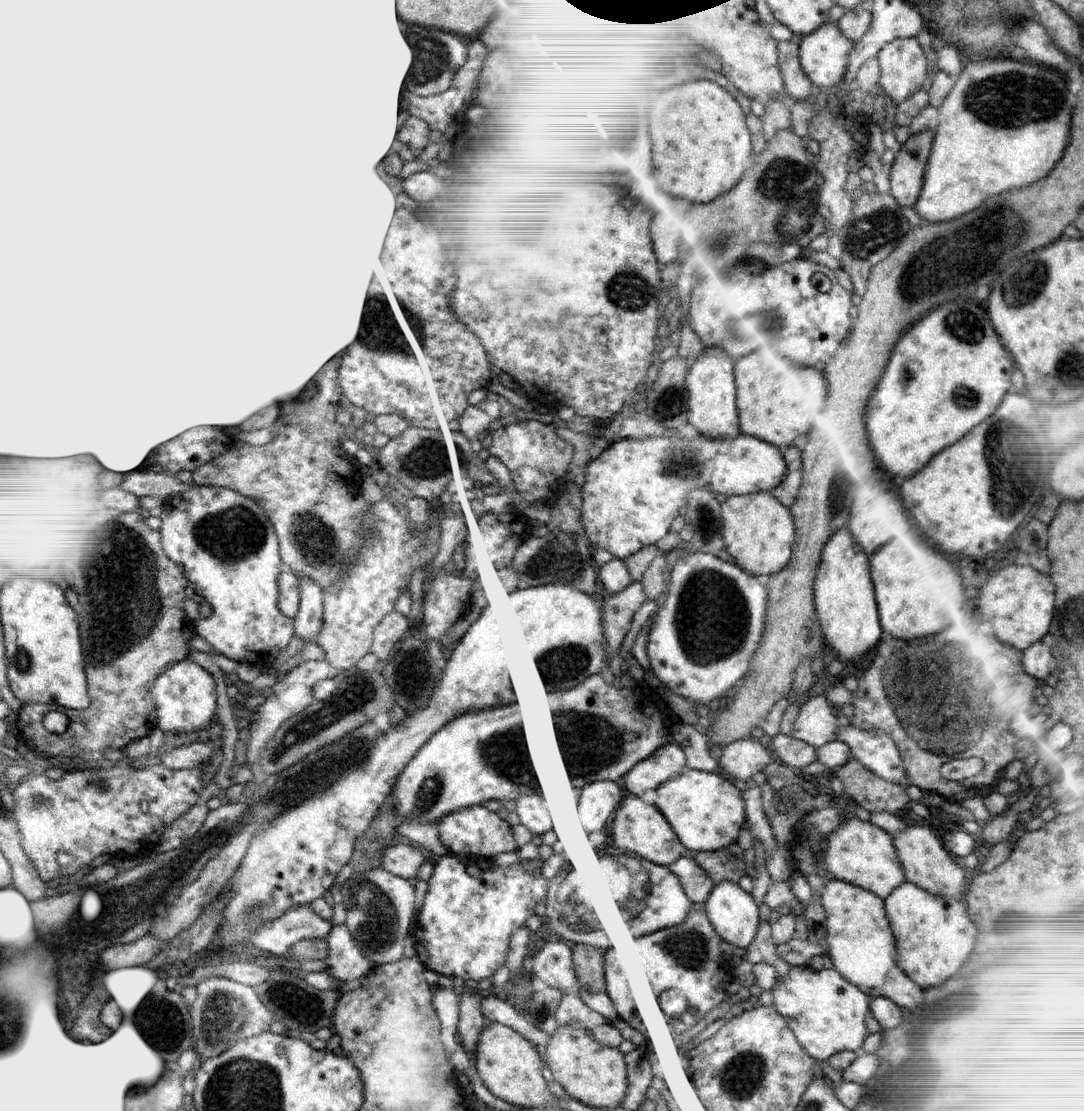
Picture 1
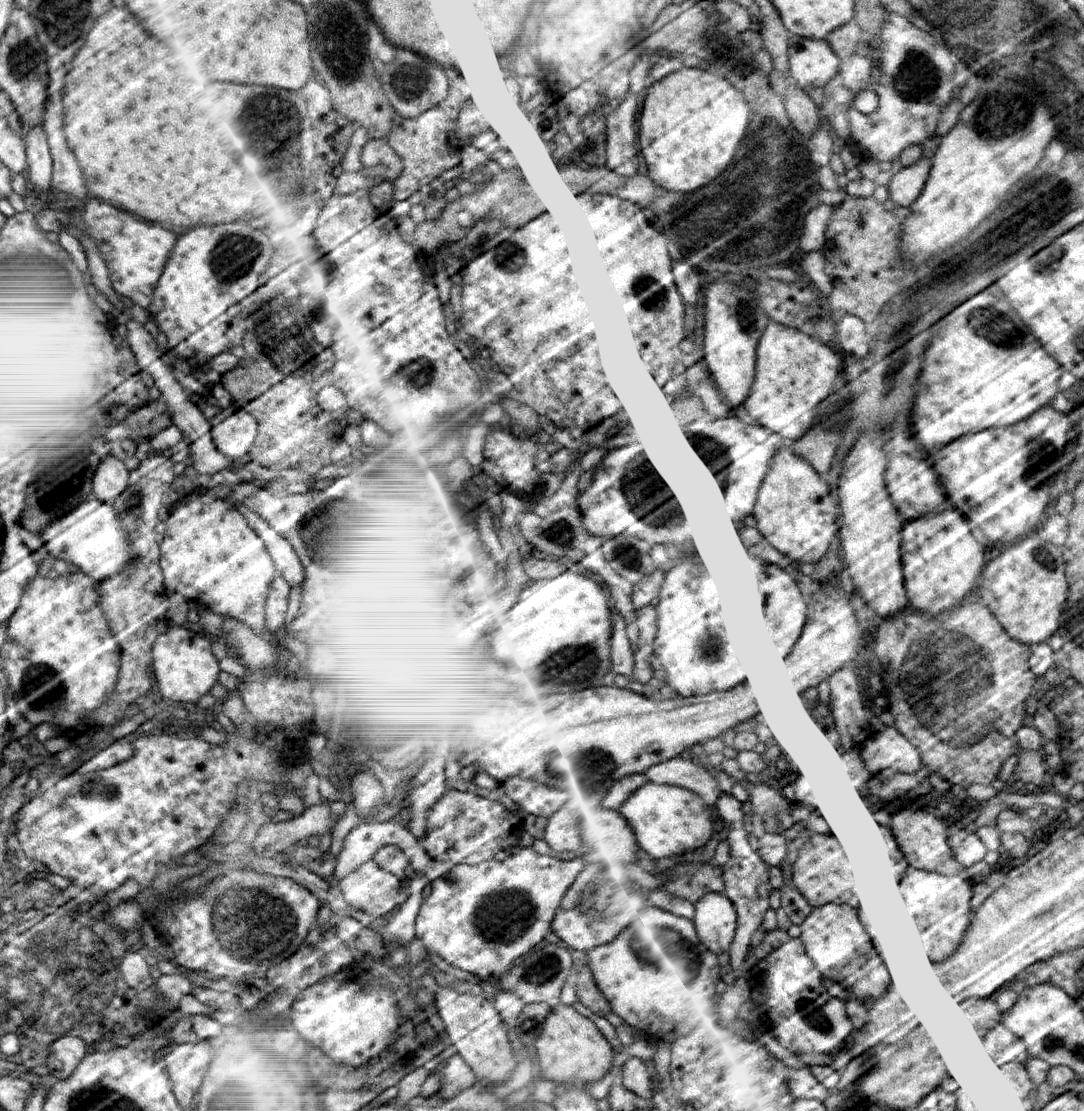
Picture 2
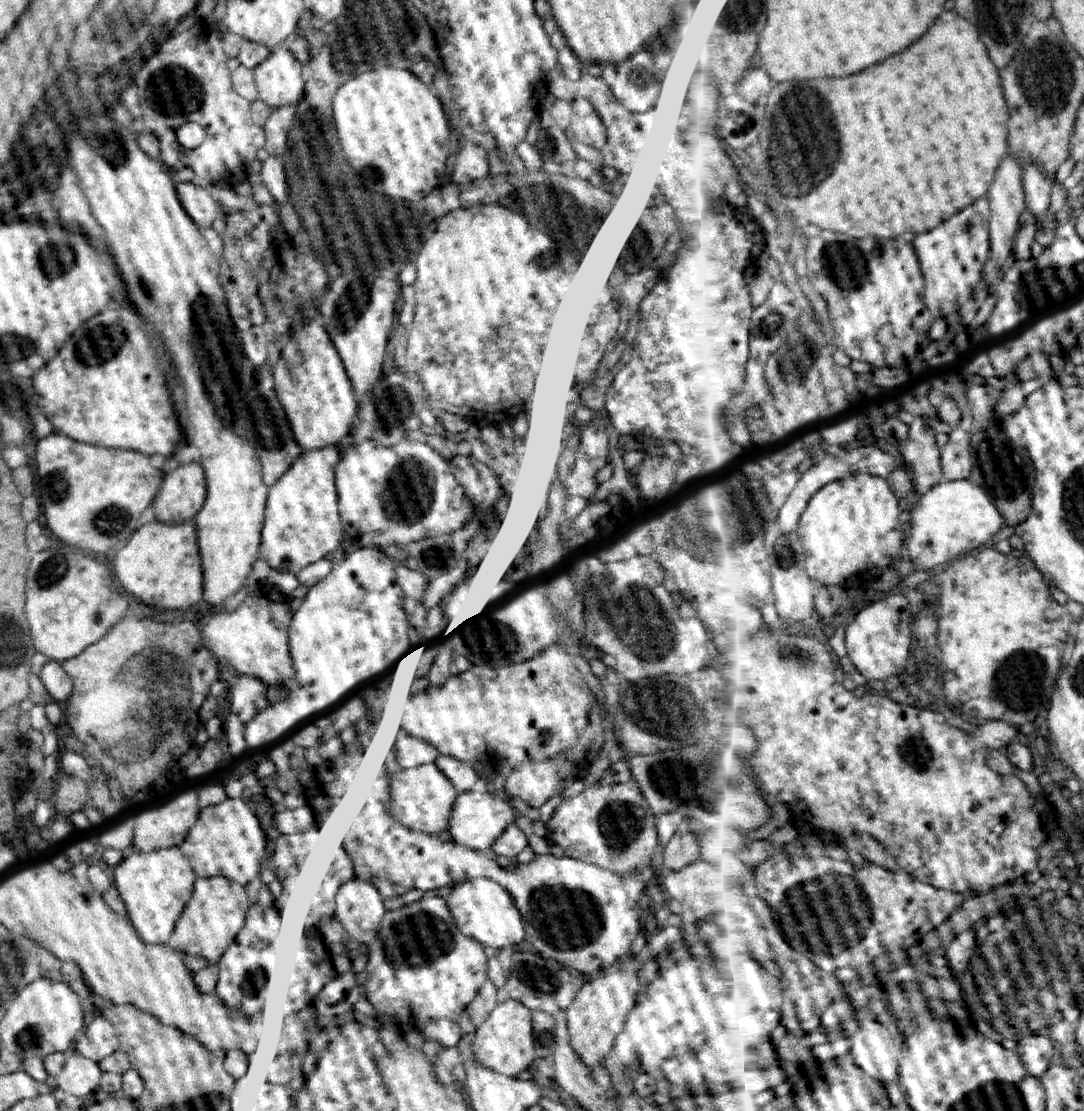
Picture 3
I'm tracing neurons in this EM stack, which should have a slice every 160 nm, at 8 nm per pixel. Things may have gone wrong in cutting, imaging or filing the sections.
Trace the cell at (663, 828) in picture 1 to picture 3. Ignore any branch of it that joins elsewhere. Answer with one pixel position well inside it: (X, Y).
(477, 819)

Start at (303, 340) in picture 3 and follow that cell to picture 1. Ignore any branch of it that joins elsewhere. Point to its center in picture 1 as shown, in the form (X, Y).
(777, 389)

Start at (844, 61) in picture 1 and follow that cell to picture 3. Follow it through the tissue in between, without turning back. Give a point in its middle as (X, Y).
(280, 80)

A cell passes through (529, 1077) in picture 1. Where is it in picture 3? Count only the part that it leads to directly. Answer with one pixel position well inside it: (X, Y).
(600, 1012)

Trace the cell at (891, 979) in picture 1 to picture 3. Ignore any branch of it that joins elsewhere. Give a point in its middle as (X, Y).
(217, 912)

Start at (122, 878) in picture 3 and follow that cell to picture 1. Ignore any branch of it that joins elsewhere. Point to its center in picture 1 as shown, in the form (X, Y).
(934, 935)

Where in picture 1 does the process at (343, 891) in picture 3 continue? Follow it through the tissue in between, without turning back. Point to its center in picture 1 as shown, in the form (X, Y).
(732, 913)

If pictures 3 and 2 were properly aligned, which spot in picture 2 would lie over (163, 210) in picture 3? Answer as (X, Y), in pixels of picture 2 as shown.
(936, 198)

